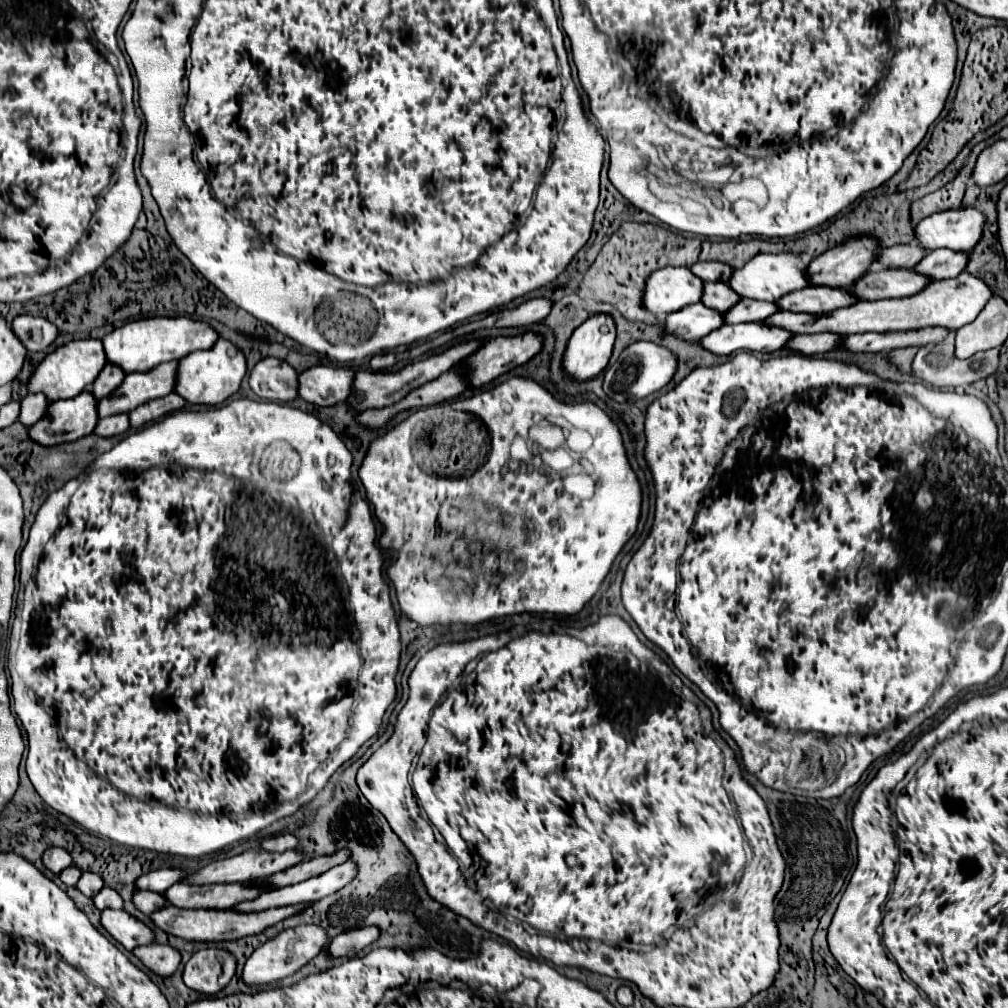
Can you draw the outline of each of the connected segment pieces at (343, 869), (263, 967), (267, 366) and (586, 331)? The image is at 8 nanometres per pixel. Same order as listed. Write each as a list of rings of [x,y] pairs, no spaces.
[[[346,861],[342,865],[336,865],[334,869],[312,877],[308,881],[288,885],[274,889],[270,893],[260,893],[254,901],[242,901],[234,905],[232,909],[238,913],[258,913],[264,909],[276,909],[276,907],[288,907],[288,905],[300,905],[300,903],[312,903],[318,901],[338,889],[342,889],[346,883],[350,883],[356,875],[354,863]]]
[[[300,925],[296,929],[286,929],[280,935],[276,935],[274,939],[260,945],[250,955],[250,959],[246,961],[244,971],[242,971],[242,981],[246,985],[266,985],[266,983],[274,983],[284,977],[290,977],[302,965],[306,965],[312,957],[316,957],[326,947],[326,943],[328,943],[326,933],[316,925]]]
[[[266,357],[250,373],[250,389],[266,401],[292,401],[298,397],[298,373],[280,359]]]
[[[592,315],[576,327],[562,357],[562,371],[566,377],[578,383],[596,379],[608,365],[614,337],[614,321],[608,315]]]

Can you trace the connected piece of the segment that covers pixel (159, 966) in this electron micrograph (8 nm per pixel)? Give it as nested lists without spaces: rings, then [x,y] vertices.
[[[142,945],[132,951],[152,973],[160,977],[170,977],[180,965],[180,953],[170,945]]]

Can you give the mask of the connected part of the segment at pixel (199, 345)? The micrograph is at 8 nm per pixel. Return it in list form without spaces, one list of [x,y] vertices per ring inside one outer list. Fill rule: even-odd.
[[[148,317],[126,323],[102,339],[106,363],[122,367],[124,373],[144,373],[152,367],[180,359],[198,349],[210,349],[218,335],[212,327],[202,321],[192,321],[188,317]]]

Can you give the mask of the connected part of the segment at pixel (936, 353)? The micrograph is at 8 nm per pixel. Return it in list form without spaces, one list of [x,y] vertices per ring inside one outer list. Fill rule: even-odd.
[[[946,337],[938,345],[920,347],[918,353],[916,353],[916,357],[914,357],[914,361],[912,361],[912,373],[918,379],[922,379],[924,383],[934,385],[934,387],[970,385],[970,383],[974,383],[974,381],[978,381],[982,377],[988,377],[988,375],[996,373],[996,369],[998,369],[998,349],[976,353],[970,359],[956,359],[954,357],[954,341],[952,341],[952,337]]]

